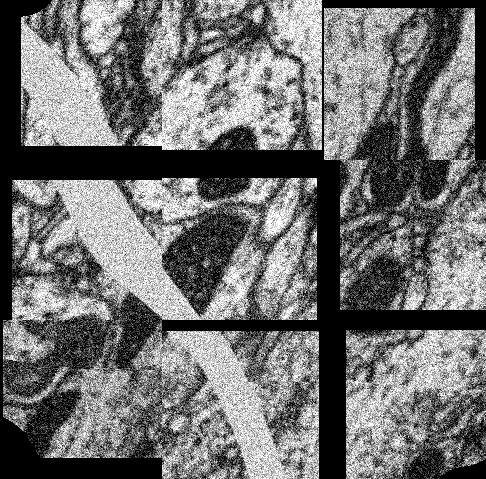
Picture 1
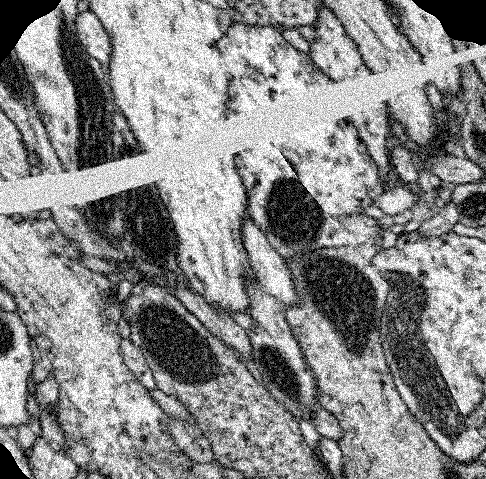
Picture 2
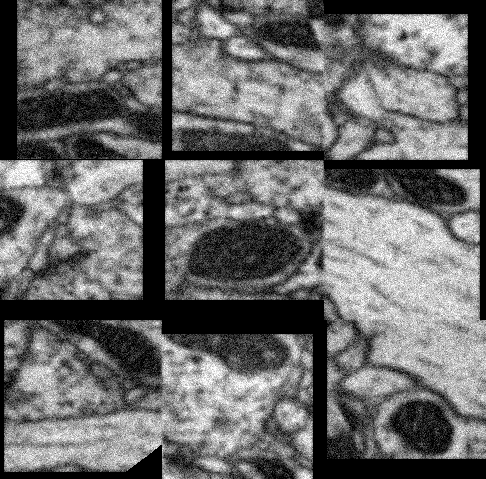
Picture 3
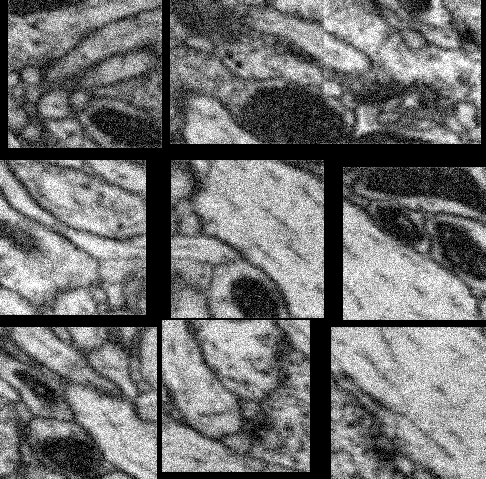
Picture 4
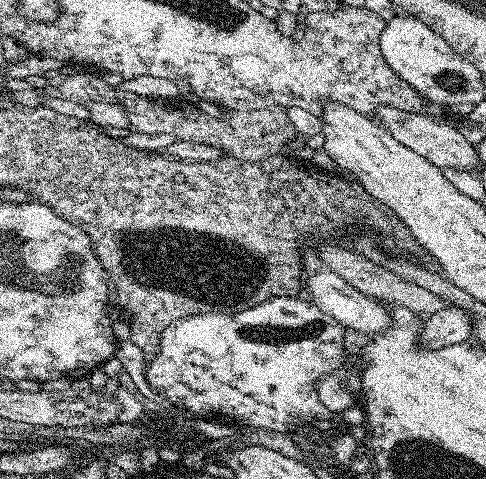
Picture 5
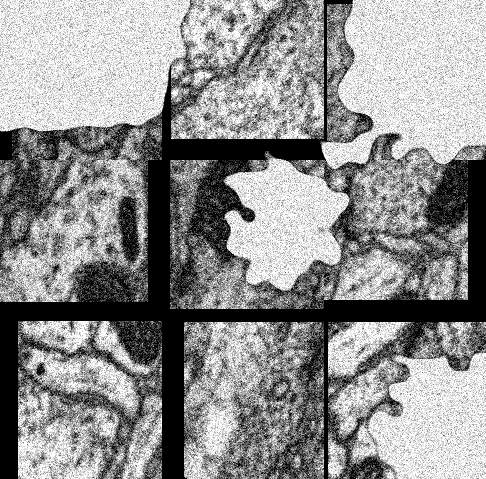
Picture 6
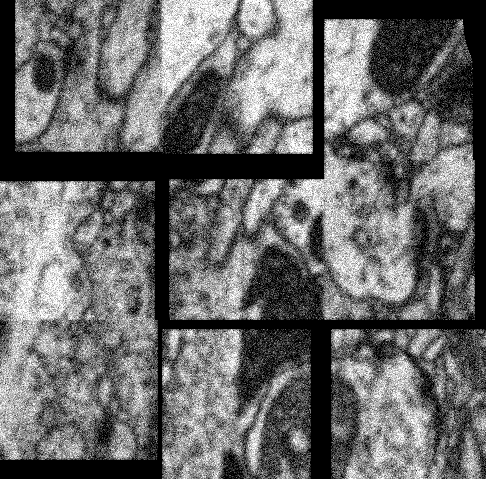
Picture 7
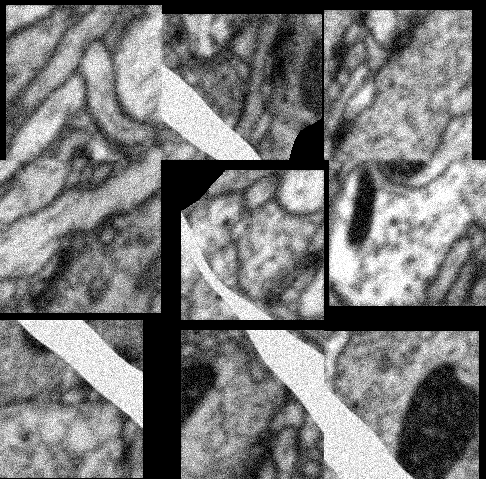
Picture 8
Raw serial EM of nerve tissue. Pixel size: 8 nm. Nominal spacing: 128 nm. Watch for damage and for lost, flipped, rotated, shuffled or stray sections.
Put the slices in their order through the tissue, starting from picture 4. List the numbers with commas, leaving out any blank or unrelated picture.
4, 3, 2, 1, 7, 5, 8, 6

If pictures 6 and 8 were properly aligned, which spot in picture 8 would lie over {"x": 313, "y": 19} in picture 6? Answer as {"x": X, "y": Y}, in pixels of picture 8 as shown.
{"x": 441, "y": 124}

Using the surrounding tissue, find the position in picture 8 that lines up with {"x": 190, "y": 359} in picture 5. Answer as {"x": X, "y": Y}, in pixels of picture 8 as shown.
{"x": 365, "y": 294}

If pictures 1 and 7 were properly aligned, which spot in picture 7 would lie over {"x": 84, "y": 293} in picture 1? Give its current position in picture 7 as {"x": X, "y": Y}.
{"x": 363, "y": 354}

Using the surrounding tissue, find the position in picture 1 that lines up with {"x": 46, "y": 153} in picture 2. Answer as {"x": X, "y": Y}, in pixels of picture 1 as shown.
{"x": 460, "y": 148}

